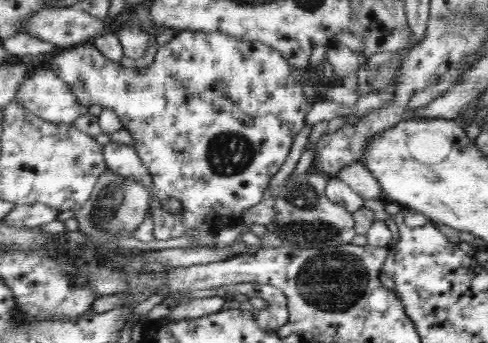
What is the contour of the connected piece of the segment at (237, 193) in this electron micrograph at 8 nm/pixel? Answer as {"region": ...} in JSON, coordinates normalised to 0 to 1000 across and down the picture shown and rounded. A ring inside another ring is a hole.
{"region":[[[369,87],[344,125],[322,143],[311,187],[293,210],[285,210],[281,198],[254,198],[246,190],[246,178],[234,181],[217,169],[189,122],[129,140],[127,152],[111,166],[102,192],[111,216],[139,245],[143,265],[152,271],[166,306],[182,312],[189,303],[205,303],[209,315],[230,315],[252,362],[252,373],[273,397],[275,431],[303,496],[303,507],[311,510],[311,542],[320,545],[320,577],[305,592],[305,612],[316,638],[314,685],[324,700],[369,694],[373,679],[393,665],[432,662],[449,673],[461,659],[488,656],[498,612],[541,583],[543,536],[549,536],[553,522],[561,522],[574,487],[580,484],[596,443],[607,394],[625,370],[627,335],[639,306],[623,277],[619,222],[613,222],[615,204],[602,204],[574,152],[527,117],[492,117],[480,105],[451,99],[451,93],[426,99],[418,90]],[[342,580],[367,583],[377,598],[375,624],[350,624],[348,615],[340,615],[332,595]]]}

